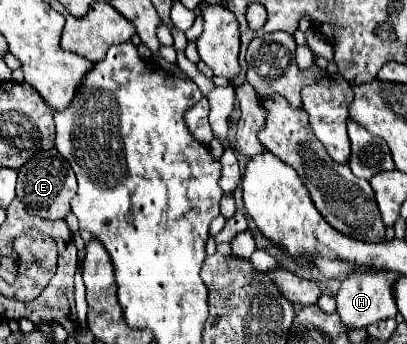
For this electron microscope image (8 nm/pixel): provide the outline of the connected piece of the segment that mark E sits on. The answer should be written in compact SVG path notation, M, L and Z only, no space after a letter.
M57 149L37 153L37 157L29 159L17 175L17 199L25 205L29 215L55 221L65 219L71 213L71 199L77 193L77 181L71 165L57 153Z

